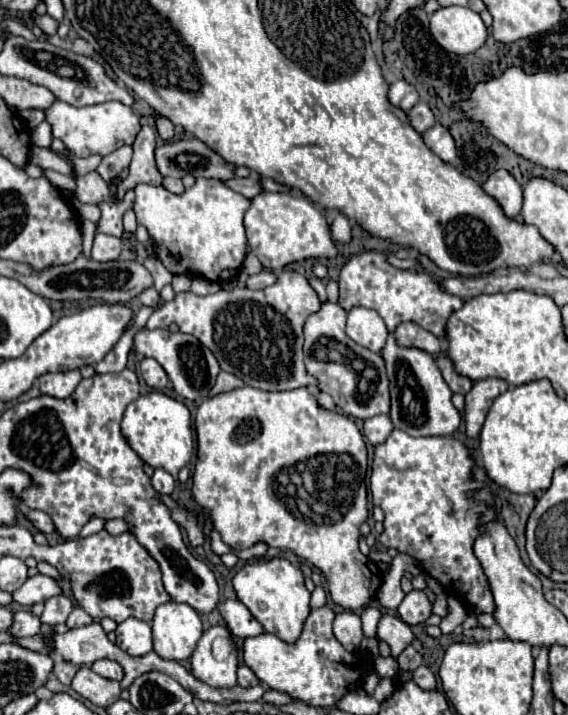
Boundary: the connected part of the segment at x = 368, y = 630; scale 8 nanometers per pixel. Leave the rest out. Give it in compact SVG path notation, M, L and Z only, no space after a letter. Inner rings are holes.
M373 606L363 608L363 612L361 612L361 622L363 622L363 634L365 634L367 638L375 638L375 636L377 636L377 624L379 624L381 616L383 616L381 610L377 610L377 608L373 608Z

